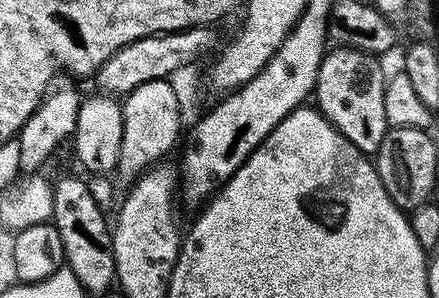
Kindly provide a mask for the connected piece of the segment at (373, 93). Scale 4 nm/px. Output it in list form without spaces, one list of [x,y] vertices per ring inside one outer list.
[[[341,45],[335,49],[327,50],[322,58],[318,80],[314,86],[313,98],[316,102],[317,110],[332,124],[339,133],[352,145],[356,145],[363,153],[377,152],[378,147],[384,141],[388,124],[385,119],[385,89],[387,85],[387,76],[382,76],[382,67],[377,63],[373,54],[365,51],[359,51],[350,45]]]

